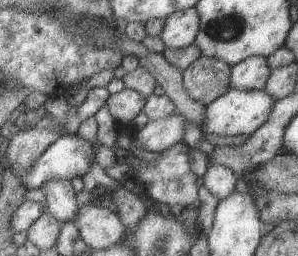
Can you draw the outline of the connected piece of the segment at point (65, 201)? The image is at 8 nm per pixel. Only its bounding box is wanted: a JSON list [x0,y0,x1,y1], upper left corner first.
[41,179,78,224]

